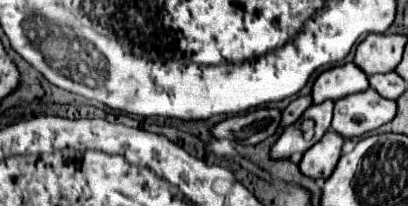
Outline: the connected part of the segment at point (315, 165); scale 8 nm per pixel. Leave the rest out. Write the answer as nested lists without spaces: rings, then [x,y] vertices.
[[[327,131],[319,143],[315,143],[309,151],[305,151],[299,169],[303,175],[311,179],[327,179],[331,175],[331,169],[335,169],[335,163],[341,157],[341,145],[343,139],[335,135],[335,131]]]

